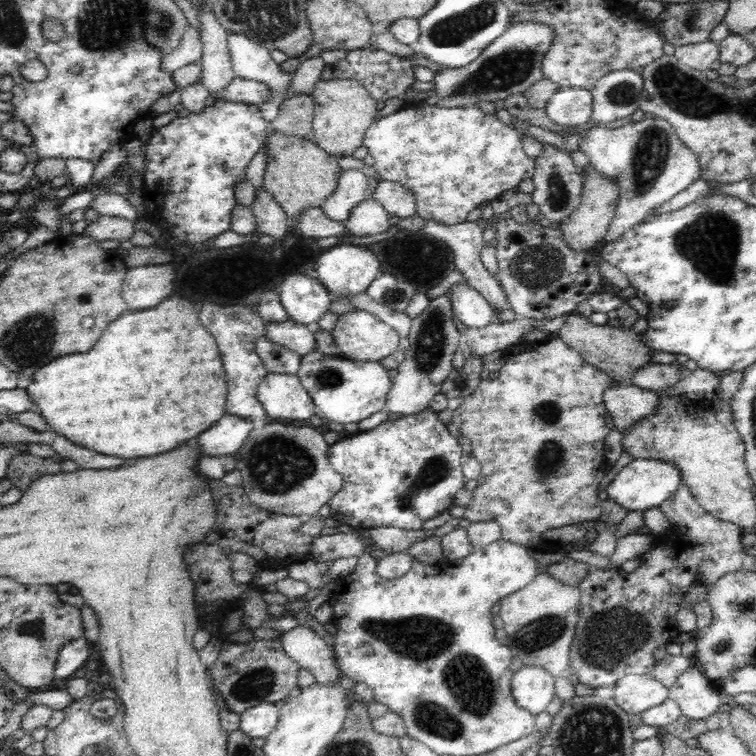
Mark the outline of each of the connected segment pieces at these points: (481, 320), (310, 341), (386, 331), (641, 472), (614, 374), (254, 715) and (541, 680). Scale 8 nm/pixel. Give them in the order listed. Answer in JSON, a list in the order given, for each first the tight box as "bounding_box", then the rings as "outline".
[{"bounding_box":[447,283,495,328],"outline":[[[455,283],[447,290],[453,314],[467,327],[482,328],[488,326],[495,317],[490,303],[468,283]]]},{"bounding_box":[262,318,317,356],"outline":[[[288,318],[284,322],[262,320],[262,326],[265,327],[265,336],[268,339],[300,356],[317,350],[315,334],[308,328],[308,325]]]},{"bounding_box":[331,309,399,361],"outline":[[[354,309],[341,314],[331,332],[342,356],[352,360],[381,361],[399,349],[398,333],[370,311]]]},{"bounding_box":[607,459,682,513],"outline":[[[634,459],[610,482],[607,487],[608,499],[620,504],[628,512],[644,513],[656,506],[660,507],[682,485],[680,472],[672,464],[660,460]]]},{"bounding_box":[556,312,652,383],"outline":[[[572,312],[565,315],[564,324],[557,329],[556,333],[568,348],[579,352],[588,364],[607,372],[616,383],[632,383],[633,372],[641,366],[652,363],[650,361],[651,348],[643,341],[642,334],[636,333],[632,328],[624,329],[607,324],[596,325],[588,317]]]},{"bounding_box":[239,702,279,738],"outline":[[[260,702],[240,715],[239,730],[250,738],[266,738],[276,729],[279,704]]]},{"bounding_box":[511,665,555,715],"outline":[[[522,665],[513,672],[511,687],[516,704],[533,715],[546,711],[548,704],[554,700],[555,676],[545,668],[536,665]]]}]

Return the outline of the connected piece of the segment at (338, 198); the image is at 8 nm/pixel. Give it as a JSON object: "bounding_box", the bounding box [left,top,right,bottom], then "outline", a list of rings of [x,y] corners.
{"bounding_box":[321,168,370,222],"outline":[[[350,168],[341,172],[336,190],[326,198],[321,209],[332,220],[343,222],[350,216],[350,210],[356,208],[358,203],[367,198],[367,190],[370,188],[370,172]]]}

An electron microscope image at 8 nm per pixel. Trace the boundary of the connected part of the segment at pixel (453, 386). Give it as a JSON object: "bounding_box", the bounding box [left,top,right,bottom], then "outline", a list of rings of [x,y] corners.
{"bounding_box":[441,355,484,399],"outline":[[[472,355],[464,361],[461,370],[452,369],[444,379],[441,392],[448,399],[462,398],[468,396],[476,390],[481,381],[480,372],[483,370],[484,361],[482,357]]]}

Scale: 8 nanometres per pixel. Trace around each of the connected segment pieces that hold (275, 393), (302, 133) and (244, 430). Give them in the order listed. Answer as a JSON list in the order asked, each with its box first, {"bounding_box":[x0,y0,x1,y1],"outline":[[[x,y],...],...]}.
[{"bounding_box":[256,373,315,420],"outline":[[[268,373],[257,386],[256,396],[266,416],[274,420],[308,420],[315,414],[314,401],[298,375]]]},{"bounding_box":[268,93,314,140],"outline":[[[298,93],[291,97],[281,105],[278,117],[269,123],[268,130],[313,140],[314,112],[311,95]]]},{"bounding_box":[198,414,254,456],"outline":[[[224,414],[208,432],[198,436],[200,454],[207,456],[235,456],[244,445],[254,424],[249,420]]]}]

